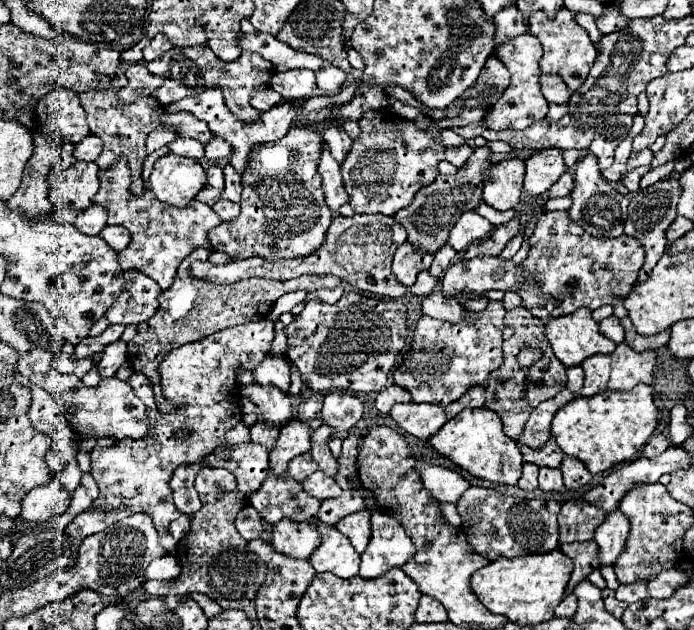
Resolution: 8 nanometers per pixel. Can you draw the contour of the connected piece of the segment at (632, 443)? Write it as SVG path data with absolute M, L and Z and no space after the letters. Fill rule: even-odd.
M638 384L628 392L600 392L592 398L576 396L560 408L552 420L552 436L564 454L578 458L592 474L610 470L612 466L632 460L650 440L658 424L658 408L652 400L652 390Z

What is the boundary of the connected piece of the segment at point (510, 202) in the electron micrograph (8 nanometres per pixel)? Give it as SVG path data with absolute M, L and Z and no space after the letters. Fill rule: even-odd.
M510 158L492 164L484 176L482 200L496 210L512 210L520 204L524 182L524 160Z

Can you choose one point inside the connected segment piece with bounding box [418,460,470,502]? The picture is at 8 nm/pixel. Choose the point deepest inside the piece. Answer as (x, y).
(446, 485)

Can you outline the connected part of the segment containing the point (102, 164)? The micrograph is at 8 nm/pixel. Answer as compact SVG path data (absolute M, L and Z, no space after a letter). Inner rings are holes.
M118 74L112 78L108 90L90 90L90 92L82 92L80 104L86 110L88 116L88 126L90 132L94 136L98 136L100 140L104 140L104 150L98 156L96 164L98 168L110 168L110 164L116 162L118 156L126 156L130 170L132 170L132 186L130 192L134 196L142 196L144 194L144 184L142 184L142 162L146 158L146 136L162 125L165 127L173 127L177 130L179 137L192 138L206 144L210 140L210 130L204 122L200 122L193 114L189 112L177 112L169 114L164 111L164 108L158 104L158 100L154 100L152 96L142 96L132 104L122 104L122 100L118 100L118 90L126 84L126 76Z

